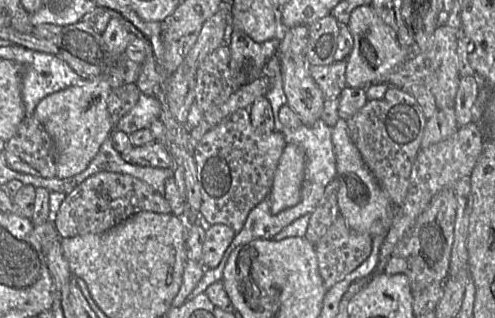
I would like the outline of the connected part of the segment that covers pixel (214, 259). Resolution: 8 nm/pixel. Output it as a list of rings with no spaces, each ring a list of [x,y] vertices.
[[[223,224],[207,227],[201,263],[207,268],[218,267],[235,235],[232,228]]]

